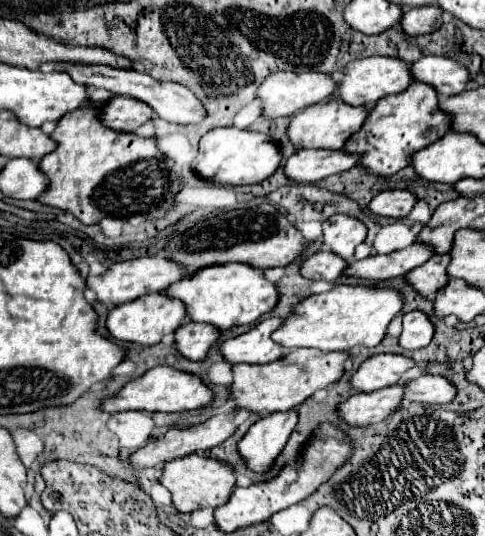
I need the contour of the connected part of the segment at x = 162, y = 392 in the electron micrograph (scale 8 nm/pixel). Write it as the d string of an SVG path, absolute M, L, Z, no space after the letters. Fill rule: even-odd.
M153 367L147 373L143 373L137 379L131 379L129 383L123 385L123 389L113 395L113 397L105 397L101 399L101 409L107 413L117 413L117 411L171 411L171 413L179 413L179 411L191 411L191 409L199 409L209 405L213 399L211 389L197 377L197 375L189 375L183 371L177 371L173 367Z

